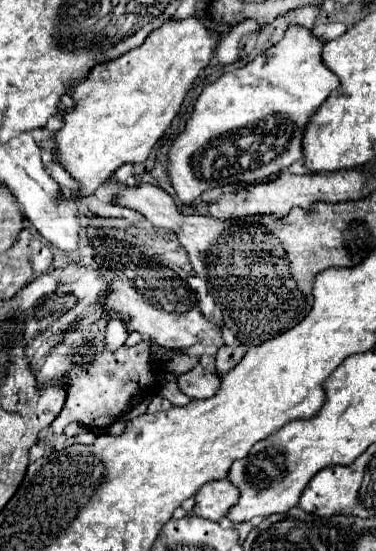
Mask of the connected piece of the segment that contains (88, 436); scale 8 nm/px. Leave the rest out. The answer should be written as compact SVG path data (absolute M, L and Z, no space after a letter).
M83 428L79 436L75 436L75 438L69 438L69 440L66 440L65 445L66 447L74 444L91 445L95 442L95 440L96 435L93 433L93 431L89 428Z

